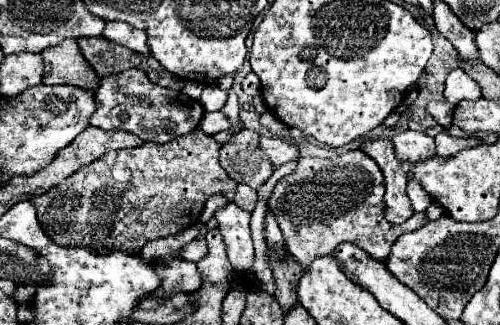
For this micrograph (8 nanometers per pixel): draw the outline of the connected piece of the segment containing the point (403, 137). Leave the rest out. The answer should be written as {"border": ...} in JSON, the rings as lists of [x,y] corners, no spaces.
{"border":[[[401,131],[393,137],[393,145],[397,149],[397,157],[399,161],[419,161],[419,159],[427,159],[435,153],[435,141],[433,137],[419,133],[419,131]]]}

